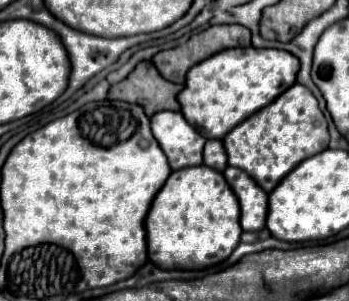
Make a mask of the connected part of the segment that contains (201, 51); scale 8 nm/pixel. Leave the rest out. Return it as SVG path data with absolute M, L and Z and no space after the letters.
M213 25L207 31L193 35L185 45L159 51L153 57L155 67L159 73L173 81L173 83L185 83L187 71L201 63L203 59L231 47L249 47L251 45L251 33L243 25Z

